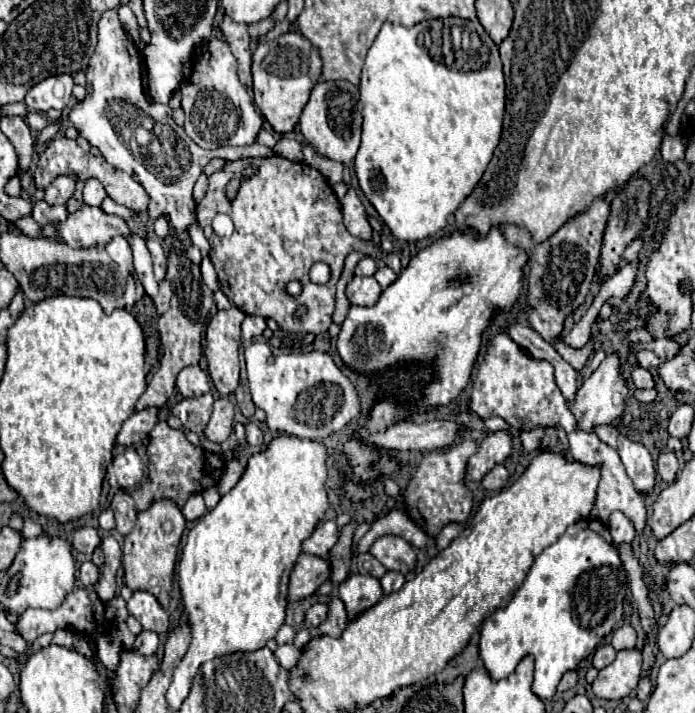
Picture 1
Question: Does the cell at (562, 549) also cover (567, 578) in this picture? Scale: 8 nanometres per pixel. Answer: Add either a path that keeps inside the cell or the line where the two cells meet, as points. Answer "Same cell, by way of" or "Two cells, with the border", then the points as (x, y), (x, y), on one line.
Same cell, by way of (567, 564)

